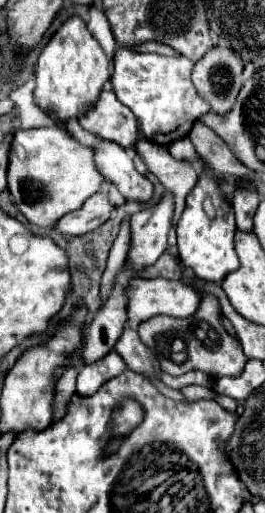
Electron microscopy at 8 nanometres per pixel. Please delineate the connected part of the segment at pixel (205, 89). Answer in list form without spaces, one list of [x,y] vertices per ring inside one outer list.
[[[215,46],[193,68],[193,84],[215,114],[227,114],[241,90],[243,62],[227,46]]]

